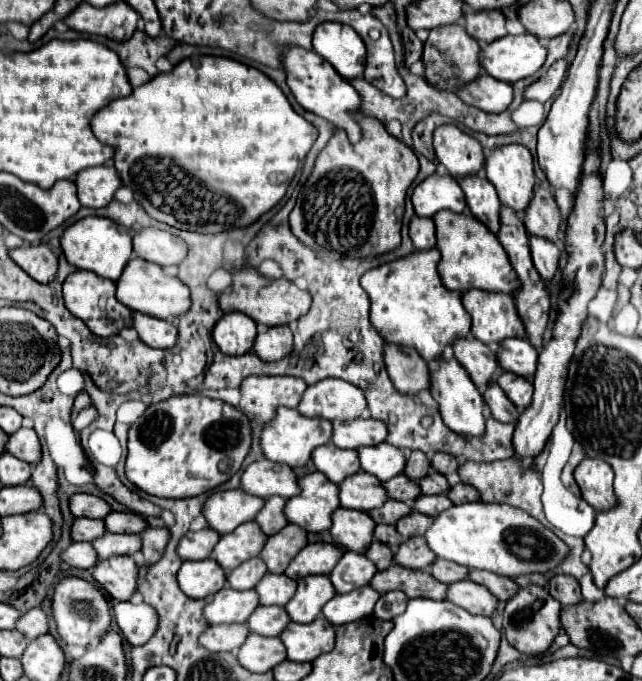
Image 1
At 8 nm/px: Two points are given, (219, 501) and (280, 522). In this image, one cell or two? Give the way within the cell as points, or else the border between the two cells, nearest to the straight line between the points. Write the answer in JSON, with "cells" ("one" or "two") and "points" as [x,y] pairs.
{"cells":"two","points":[[255,521],[255,517],[258,515],[258,512],[262,510],[262,508],[264,507],[266,499]]}

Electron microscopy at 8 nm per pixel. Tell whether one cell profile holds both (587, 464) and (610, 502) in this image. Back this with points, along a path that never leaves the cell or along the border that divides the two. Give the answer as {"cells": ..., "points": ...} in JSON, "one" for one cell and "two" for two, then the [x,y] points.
{"cells":"one","points":[[594,467]]}

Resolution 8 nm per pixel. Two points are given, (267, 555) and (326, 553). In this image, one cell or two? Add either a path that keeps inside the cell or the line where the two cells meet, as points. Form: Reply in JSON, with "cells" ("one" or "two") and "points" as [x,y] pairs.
{"cells":"two","points":[[285,573],[286,568],[288,568],[288,566],[290,565],[290,562],[292,562],[292,560],[302,551],[302,548],[305,548],[309,543]]}

